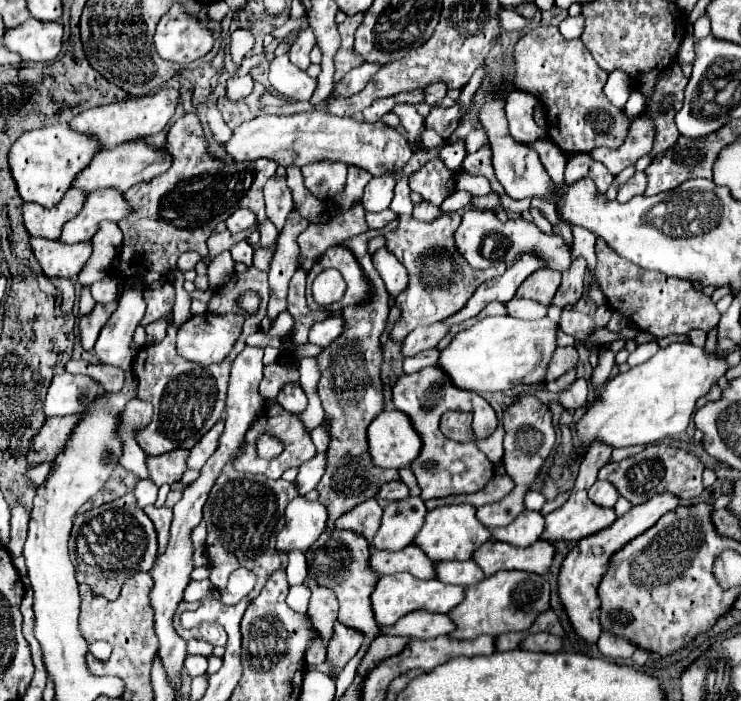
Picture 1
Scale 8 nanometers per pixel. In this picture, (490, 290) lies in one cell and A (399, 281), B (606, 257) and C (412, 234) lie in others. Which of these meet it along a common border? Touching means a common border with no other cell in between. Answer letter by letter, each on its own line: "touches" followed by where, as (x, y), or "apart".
A: apart
B: apart
C: touches (473, 293)

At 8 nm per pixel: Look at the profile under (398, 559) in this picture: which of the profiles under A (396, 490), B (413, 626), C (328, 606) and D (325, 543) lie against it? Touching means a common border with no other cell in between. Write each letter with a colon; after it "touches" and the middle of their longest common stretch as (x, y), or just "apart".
A: apart
B: apart
C: apart
D: touches (369, 567)

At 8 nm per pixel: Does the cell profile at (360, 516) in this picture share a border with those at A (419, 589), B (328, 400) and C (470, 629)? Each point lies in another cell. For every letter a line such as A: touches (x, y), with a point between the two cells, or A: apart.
A: apart
B: touches (351, 508)
C: apart

